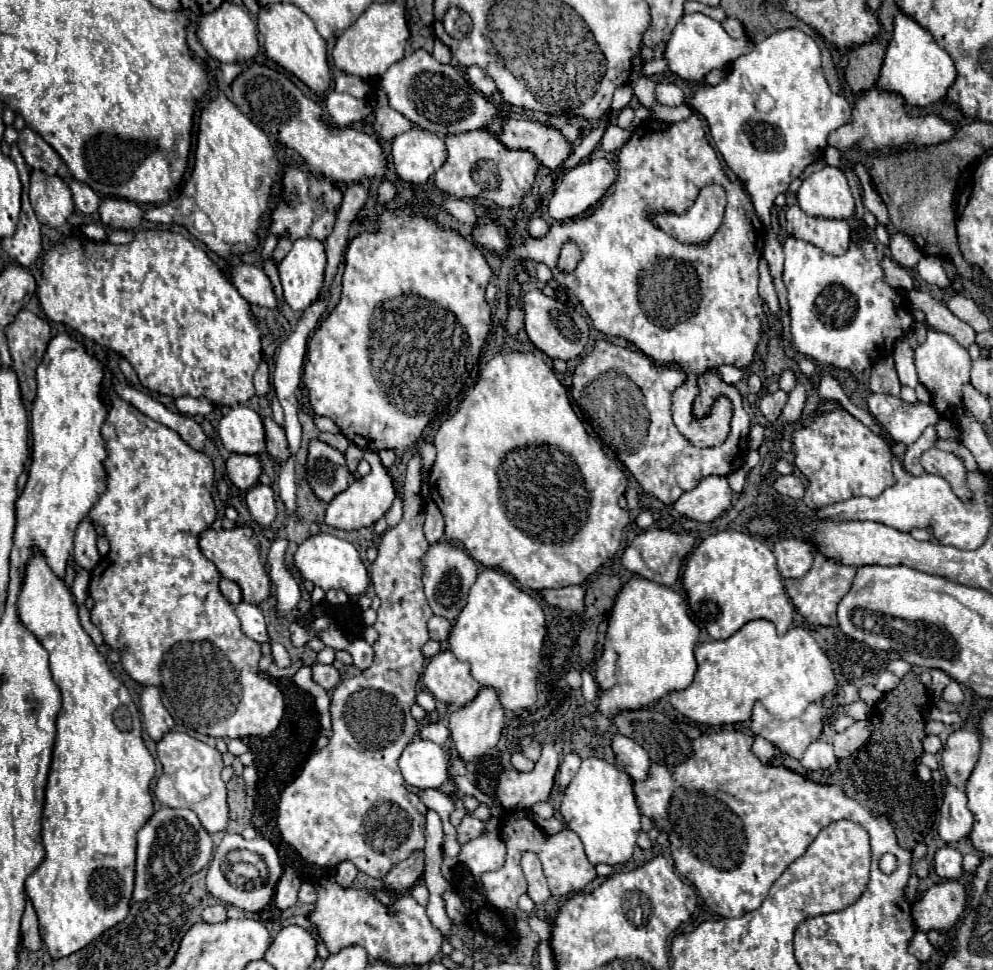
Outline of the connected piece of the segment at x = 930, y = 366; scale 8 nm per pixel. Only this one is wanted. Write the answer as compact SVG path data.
M930 329L926 341L916 347L914 361L916 361L920 383L932 395L932 407L946 419L954 417L954 411L962 405L962 389L966 383L970 383L972 359L968 355L968 349L962 347L952 335Z

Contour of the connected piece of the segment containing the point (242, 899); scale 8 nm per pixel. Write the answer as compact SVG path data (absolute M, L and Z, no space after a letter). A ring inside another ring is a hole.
M226 833L210 861L208 875L206 875L206 889L226 905L234 905L244 911L258 913L274 897L274 889L282 873L284 869L280 863L280 855L268 839L258 835L256 839L248 841L238 833Z

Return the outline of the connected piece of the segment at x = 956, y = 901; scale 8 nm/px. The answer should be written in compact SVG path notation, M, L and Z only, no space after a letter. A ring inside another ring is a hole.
M946 881L930 887L926 895L914 903L912 917L918 931L954 929L966 909L966 887L960 881Z

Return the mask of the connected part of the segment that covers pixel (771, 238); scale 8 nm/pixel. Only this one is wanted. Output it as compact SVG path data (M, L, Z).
M774 229L768 231L766 235L766 247L762 251L764 259L768 261L770 265L770 271L772 271L772 277L774 277L774 285L776 285L776 295L778 295L778 301L780 301L780 309L782 313L789 313L788 299L786 299L786 287L784 287L784 281L782 281L782 263L784 263L784 253L782 253L782 243L778 239L778 233Z

